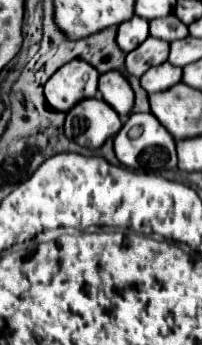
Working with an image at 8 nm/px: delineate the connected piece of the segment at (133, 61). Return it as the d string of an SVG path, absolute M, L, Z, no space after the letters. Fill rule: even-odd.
M146 38L136 50L126 54L126 70L128 74L140 78L152 66L160 66L168 58L170 44L158 38Z

